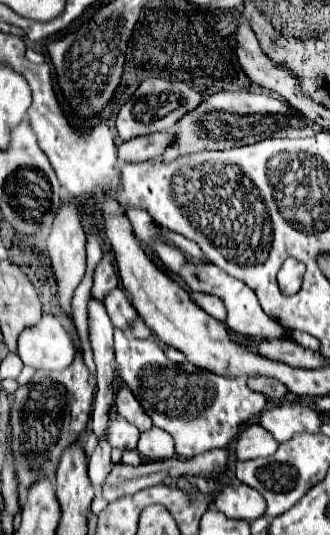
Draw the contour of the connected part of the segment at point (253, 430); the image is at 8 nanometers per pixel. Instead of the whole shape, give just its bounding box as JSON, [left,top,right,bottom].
[237,424,279,460]

